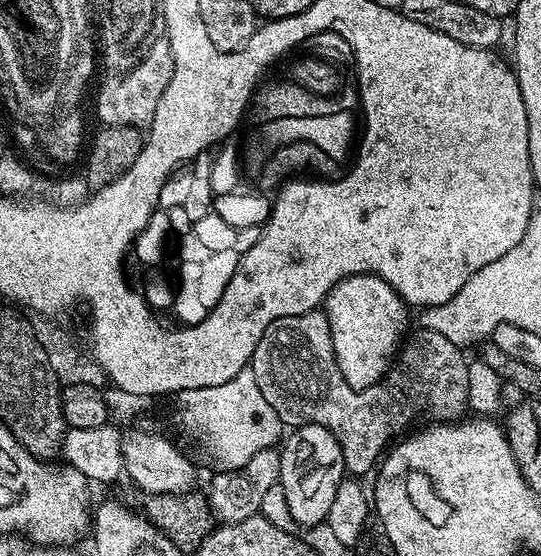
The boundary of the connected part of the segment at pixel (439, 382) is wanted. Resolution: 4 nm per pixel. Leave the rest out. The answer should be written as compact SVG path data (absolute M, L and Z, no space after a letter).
M319 310L281 317L261 334L249 370L257 378L265 402L277 410L277 418L281 418L284 426L296 429L303 424L316 424L334 434L344 454L346 471L352 477L363 478L367 471L370 473L389 445L398 441L408 431L406 428L430 408L435 418L443 422L458 421L468 411L468 361L459 353L460 345L449 342L445 334L412 331L391 371L378 384L351 396L347 392L349 382L335 376L331 356L315 352L315 336L327 336L330 329L326 315Z

